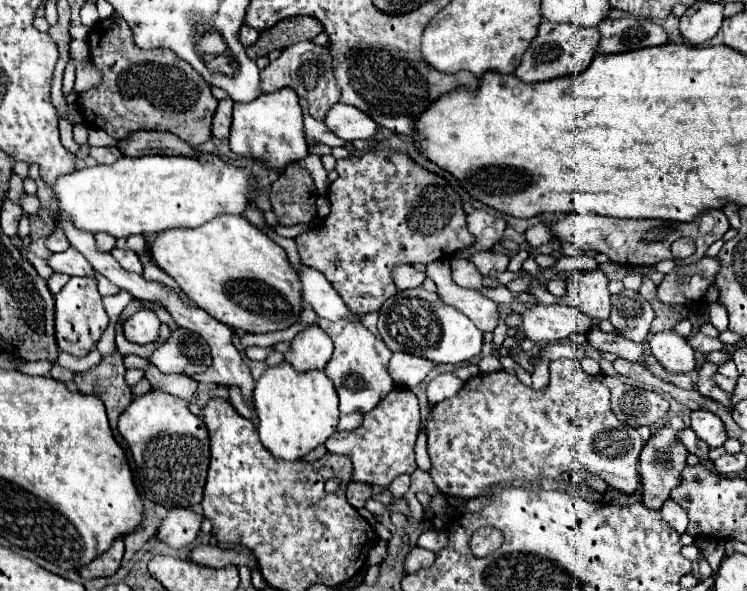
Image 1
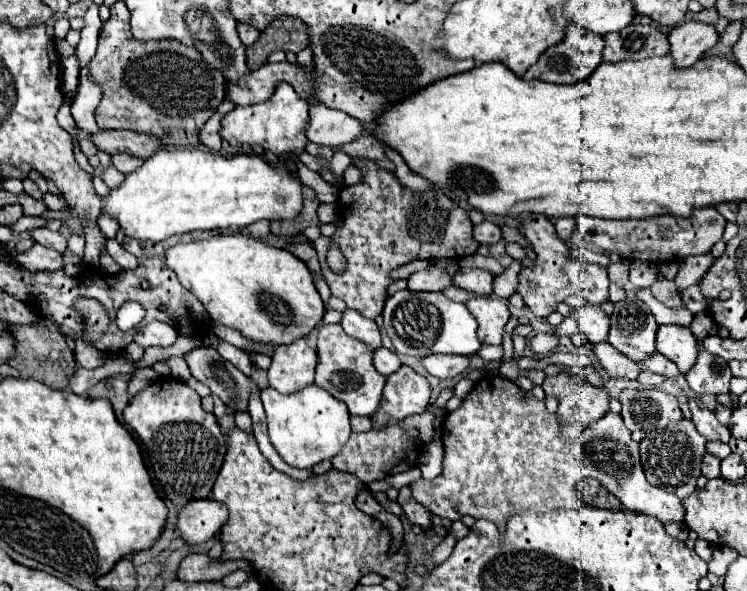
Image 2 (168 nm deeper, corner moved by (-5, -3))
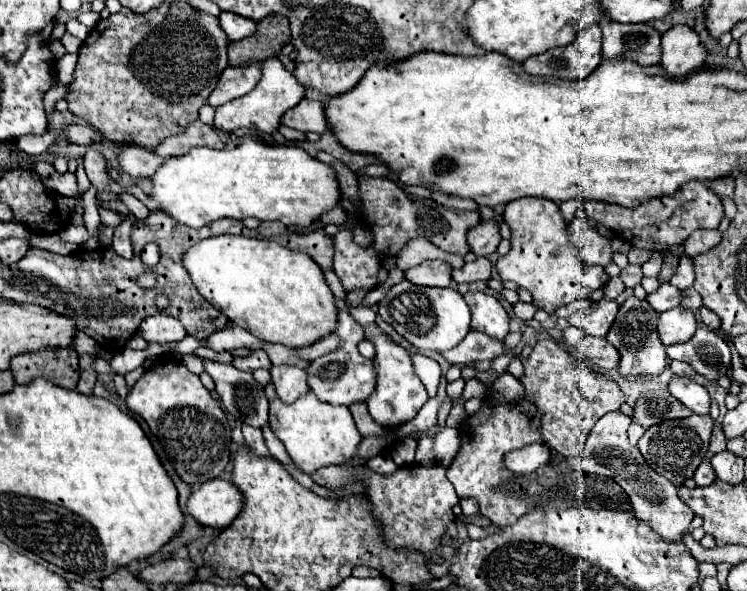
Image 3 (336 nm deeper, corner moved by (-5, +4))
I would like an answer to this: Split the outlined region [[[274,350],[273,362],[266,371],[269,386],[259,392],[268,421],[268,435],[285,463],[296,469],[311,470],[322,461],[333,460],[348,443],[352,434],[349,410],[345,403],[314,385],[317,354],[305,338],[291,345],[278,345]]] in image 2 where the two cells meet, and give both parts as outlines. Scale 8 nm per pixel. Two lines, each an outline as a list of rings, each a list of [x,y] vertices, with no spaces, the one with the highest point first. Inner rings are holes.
[[[305,338],[291,345],[278,345],[274,350],[273,362],[266,371],[268,387],[289,395],[314,384],[317,354],[316,349],[309,347]]]
[[[312,384],[296,393],[283,395],[273,387],[267,387],[259,394],[271,444],[288,465],[311,470],[322,461],[333,460],[348,443],[352,434],[349,410],[345,403],[334,399],[325,389]]]

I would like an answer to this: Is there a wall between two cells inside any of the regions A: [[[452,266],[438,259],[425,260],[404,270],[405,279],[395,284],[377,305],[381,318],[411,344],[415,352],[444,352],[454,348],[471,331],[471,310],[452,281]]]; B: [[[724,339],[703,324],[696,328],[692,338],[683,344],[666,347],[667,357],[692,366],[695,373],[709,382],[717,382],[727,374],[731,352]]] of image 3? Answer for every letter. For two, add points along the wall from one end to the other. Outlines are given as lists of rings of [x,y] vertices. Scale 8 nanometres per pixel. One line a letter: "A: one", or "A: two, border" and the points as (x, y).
A: two, border (406, 279), (419, 285), (453, 285)
B: one

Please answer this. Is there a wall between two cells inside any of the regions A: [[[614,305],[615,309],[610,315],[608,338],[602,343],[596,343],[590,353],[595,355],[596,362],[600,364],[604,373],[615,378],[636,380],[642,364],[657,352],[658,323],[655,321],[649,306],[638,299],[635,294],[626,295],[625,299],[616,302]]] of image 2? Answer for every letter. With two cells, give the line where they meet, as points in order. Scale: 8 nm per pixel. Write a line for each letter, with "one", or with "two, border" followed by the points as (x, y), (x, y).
A: two, border (607, 340), (615, 349), (640, 367)

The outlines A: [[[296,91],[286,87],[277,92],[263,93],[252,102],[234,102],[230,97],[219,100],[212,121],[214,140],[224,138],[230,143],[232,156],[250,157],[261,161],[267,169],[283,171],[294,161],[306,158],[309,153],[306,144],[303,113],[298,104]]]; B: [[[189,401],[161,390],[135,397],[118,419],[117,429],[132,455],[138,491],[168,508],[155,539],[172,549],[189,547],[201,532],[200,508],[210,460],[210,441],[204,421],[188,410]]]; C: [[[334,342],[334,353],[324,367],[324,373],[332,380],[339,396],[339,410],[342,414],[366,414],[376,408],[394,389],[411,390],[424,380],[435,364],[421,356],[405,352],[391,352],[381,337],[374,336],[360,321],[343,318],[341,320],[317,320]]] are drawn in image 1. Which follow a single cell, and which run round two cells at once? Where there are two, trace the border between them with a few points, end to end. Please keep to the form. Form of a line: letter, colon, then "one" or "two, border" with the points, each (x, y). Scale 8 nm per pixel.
A: two, border (235, 103), (232, 106), (232, 121), (227, 140)
B: two, border (168, 509), (178, 506), (197, 509)
C: two, border (393, 353), (389, 357), (386, 371), (395, 388)

